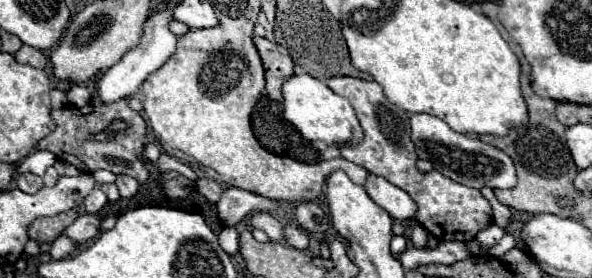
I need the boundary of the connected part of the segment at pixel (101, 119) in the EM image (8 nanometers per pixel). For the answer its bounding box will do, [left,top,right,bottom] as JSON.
[39,91,149,183]

